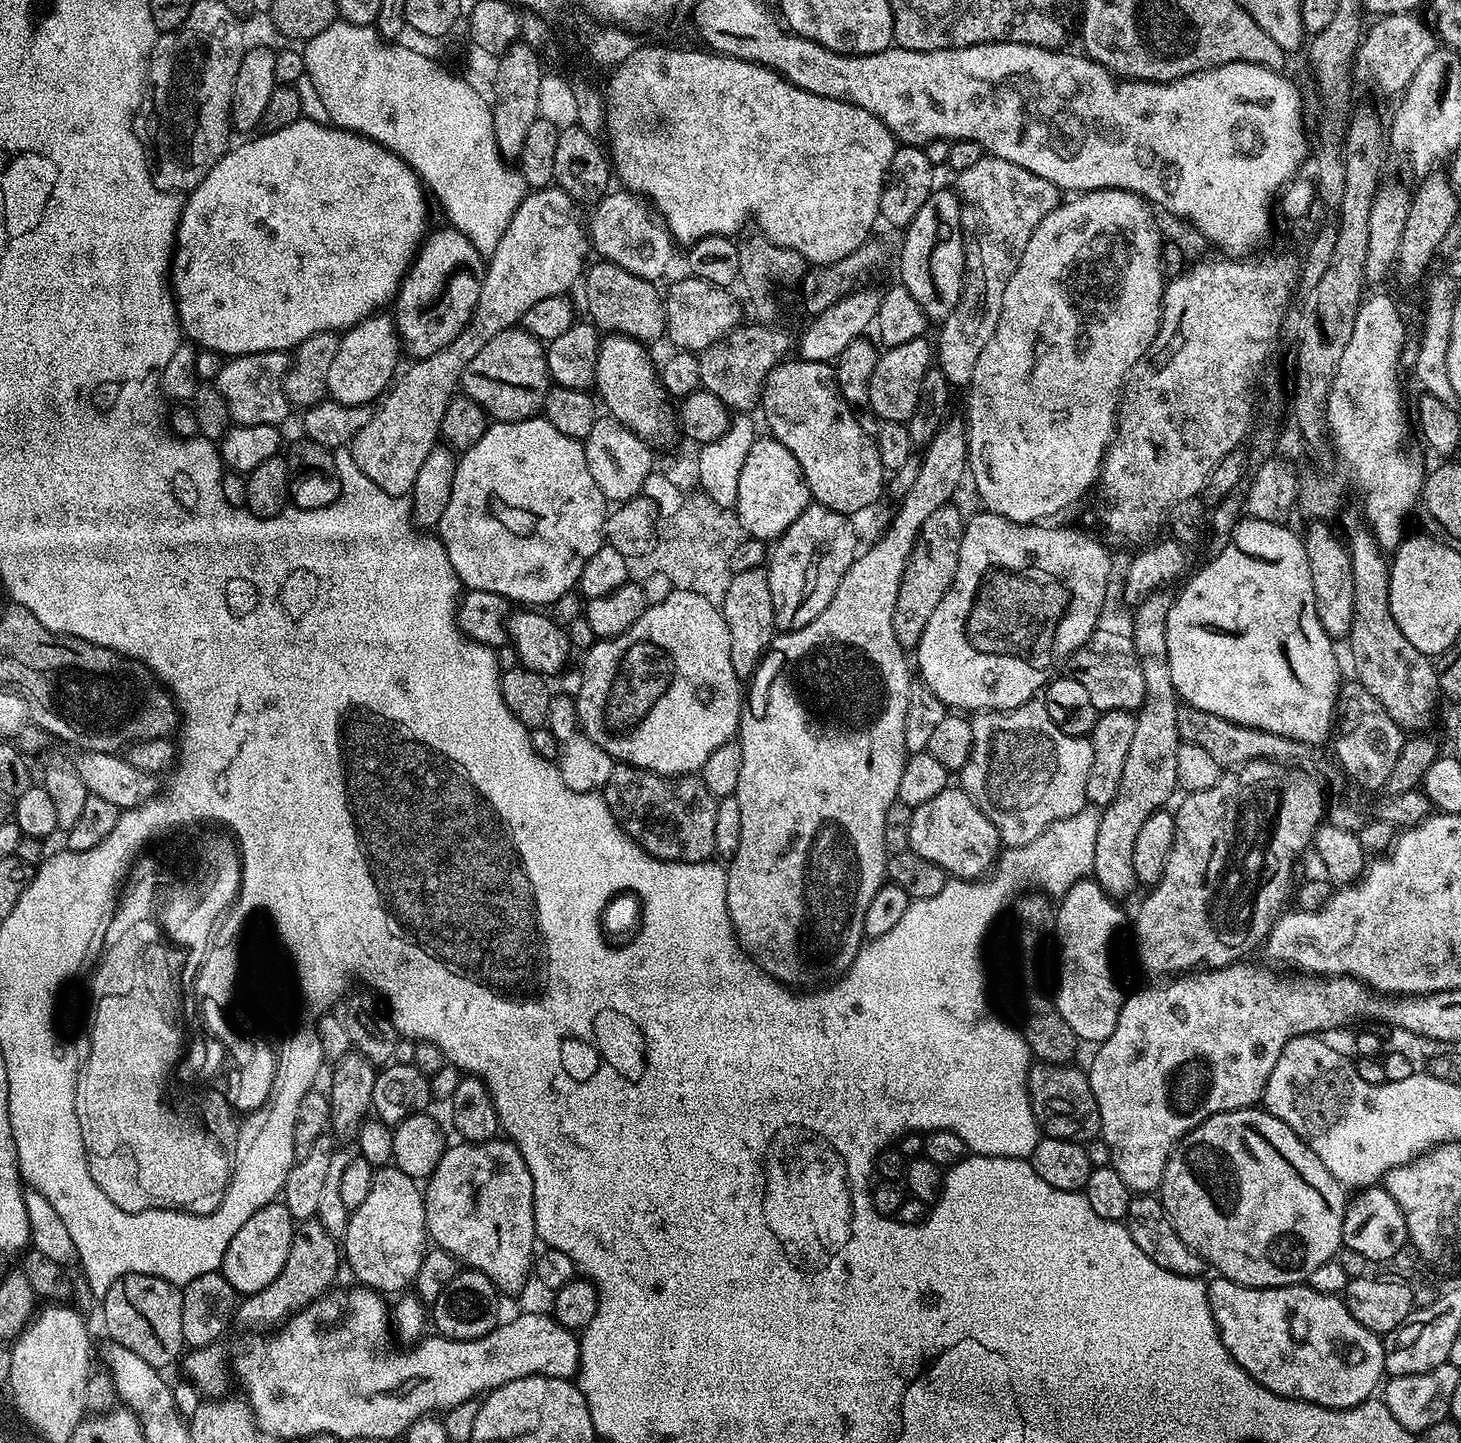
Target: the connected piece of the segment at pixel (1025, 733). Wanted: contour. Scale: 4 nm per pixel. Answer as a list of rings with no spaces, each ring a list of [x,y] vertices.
[[[1034,698],[1029,704],[1018,706],[1009,712],[978,712],[971,717],[972,733],[974,734],[974,742],[970,750],[970,758],[966,762],[966,766],[961,768],[958,773],[959,787],[974,802],[974,806],[978,806],[978,810],[982,810],[982,814],[986,814],[986,818],[990,818],[990,822],[994,822],[994,830],[998,830],[1000,835],[1000,843],[1005,849],[1021,848],[1030,842],[1034,842],[1034,838],[1038,838],[1038,834],[1042,834],[1054,822],[1062,822],[1063,820],[1072,820],[1076,818],[1083,808],[1088,804],[1088,795],[1086,794],[1086,778],[1090,778],[1090,766],[1094,762],[1094,750],[1092,742],[1088,736],[1071,736],[1062,730],[1058,730],[1058,726],[1054,726],[1054,722],[1050,718],[1050,714],[1046,710],[1043,699]]]

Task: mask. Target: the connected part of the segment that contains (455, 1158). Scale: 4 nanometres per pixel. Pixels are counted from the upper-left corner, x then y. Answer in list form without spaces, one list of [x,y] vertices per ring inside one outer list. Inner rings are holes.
[[[493,1138],[487,1140],[486,1142],[482,1142],[481,1144],[469,1144],[467,1142],[456,1142],[456,1145],[445,1147],[444,1153],[442,1154],[442,1158],[438,1162],[438,1166],[432,1172],[432,1175],[428,1177],[426,1183],[422,1188],[424,1194],[424,1213],[426,1214],[426,1236],[429,1241],[435,1247],[442,1249],[444,1252],[450,1253],[459,1262],[461,1265],[467,1266],[473,1272],[481,1272],[482,1274],[486,1274],[486,1278],[490,1278],[490,1282],[494,1287],[496,1287],[497,1293],[505,1294],[504,1292],[520,1292],[524,1288],[524,1283],[528,1280],[528,1274],[530,1278],[530,1273],[534,1268],[534,1253],[537,1251],[536,1244],[538,1245],[538,1237],[536,1235],[536,1227],[534,1226],[534,1182],[530,1178],[530,1170],[526,1166],[526,1162],[522,1158],[522,1154],[520,1151],[516,1149],[515,1144],[512,1143],[511,1140],[507,1138]]]

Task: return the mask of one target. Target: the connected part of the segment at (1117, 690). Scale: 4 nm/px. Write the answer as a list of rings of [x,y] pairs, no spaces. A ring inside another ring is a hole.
[[[1105,626],[1097,627],[1092,637],[1066,661],[1067,671],[1090,694],[1097,713],[1110,710],[1126,710],[1135,713],[1143,704],[1146,694],[1146,681],[1142,676],[1142,666],[1135,652],[1131,635],[1111,632]]]

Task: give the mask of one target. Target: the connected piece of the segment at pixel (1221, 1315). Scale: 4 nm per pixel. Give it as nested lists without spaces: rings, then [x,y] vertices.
[[[1216,1278],[1208,1284],[1208,1301],[1214,1322],[1220,1331],[1220,1343],[1269,1393],[1278,1392],[1293,1401],[1320,1404],[1326,1410],[1352,1409],[1371,1401],[1372,1391],[1385,1379],[1384,1342],[1377,1333],[1366,1330],[1350,1314],[1340,1296],[1322,1294],[1307,1286],[1288,1288],[1251,1288],[1233,1280]]]

